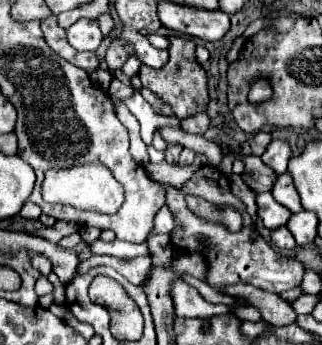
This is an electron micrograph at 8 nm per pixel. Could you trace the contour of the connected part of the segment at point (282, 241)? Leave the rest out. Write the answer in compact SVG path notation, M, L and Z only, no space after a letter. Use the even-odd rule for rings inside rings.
M286 226L272 230L270 238L272 238L272 244L274 244L276 248L280 248L280 250L292 250L292 248L296 248L294 236L290 234L290 230L288 230Z

